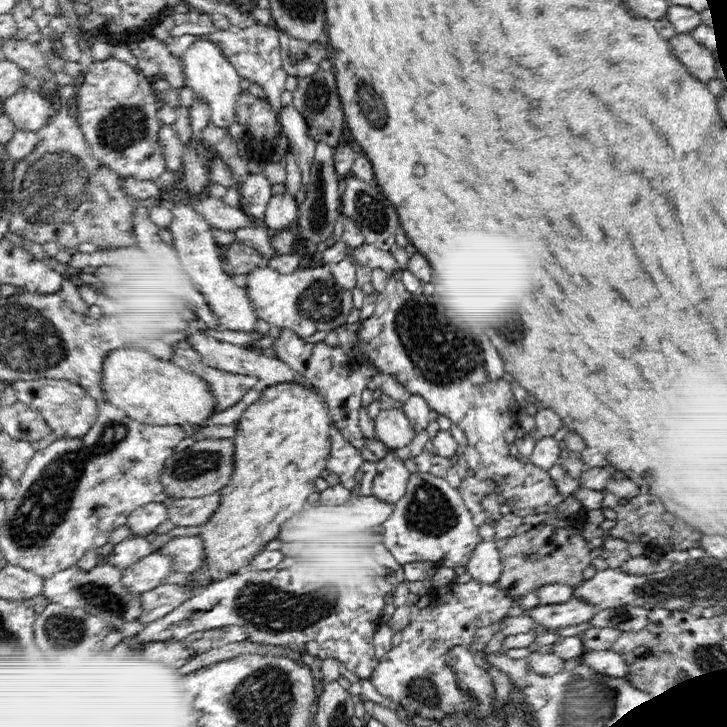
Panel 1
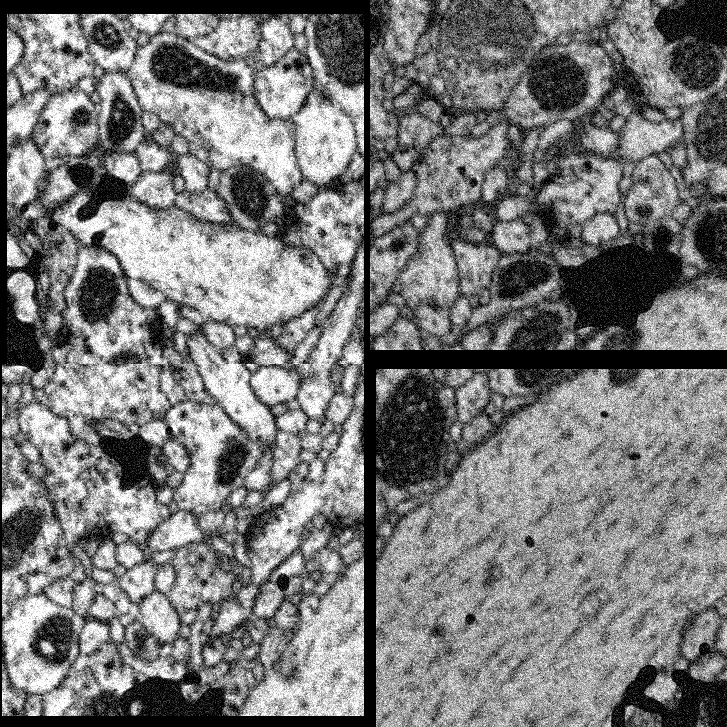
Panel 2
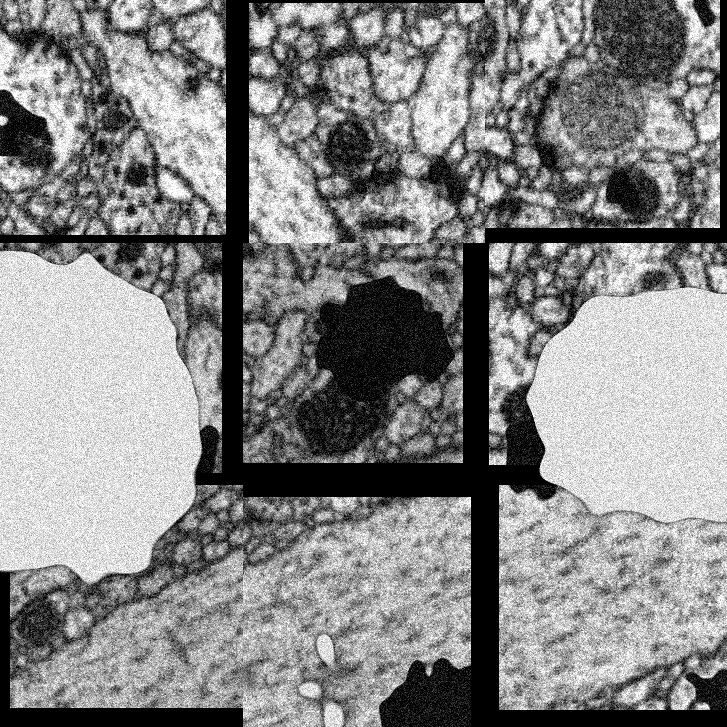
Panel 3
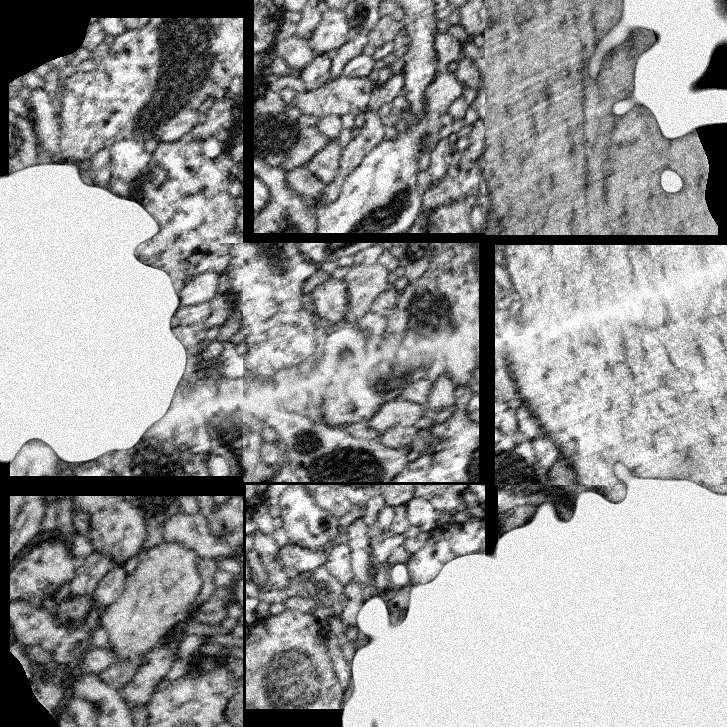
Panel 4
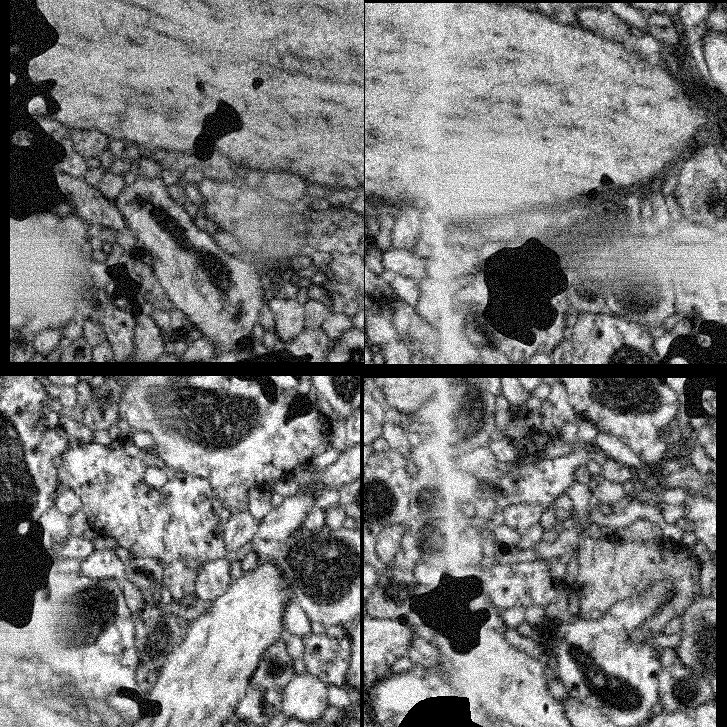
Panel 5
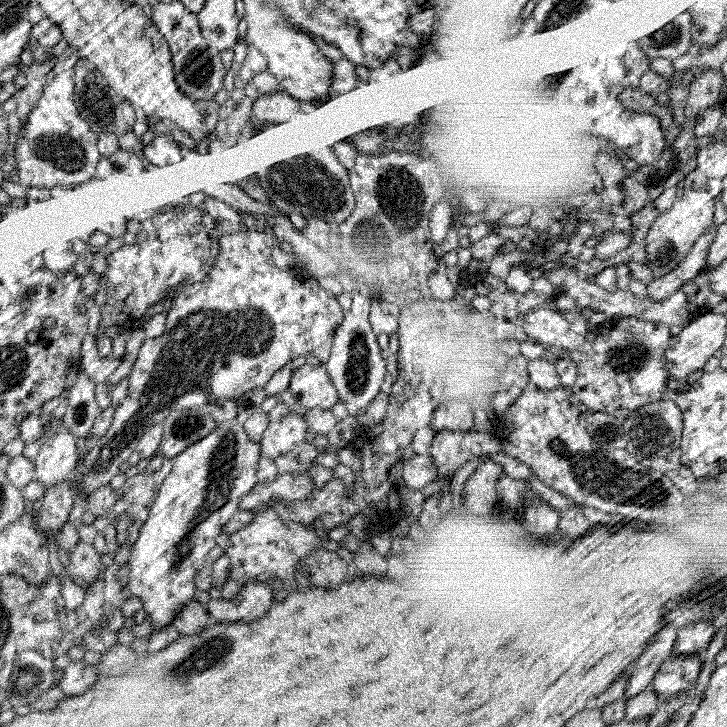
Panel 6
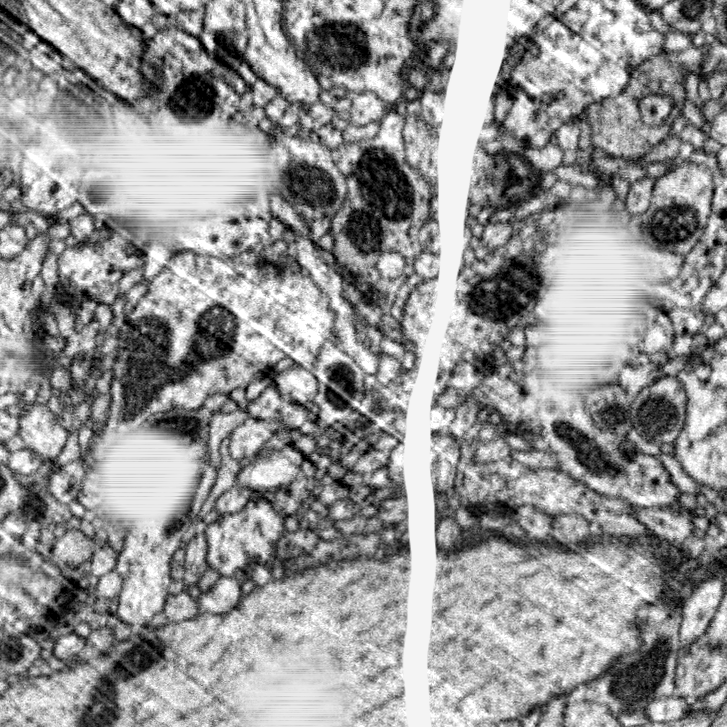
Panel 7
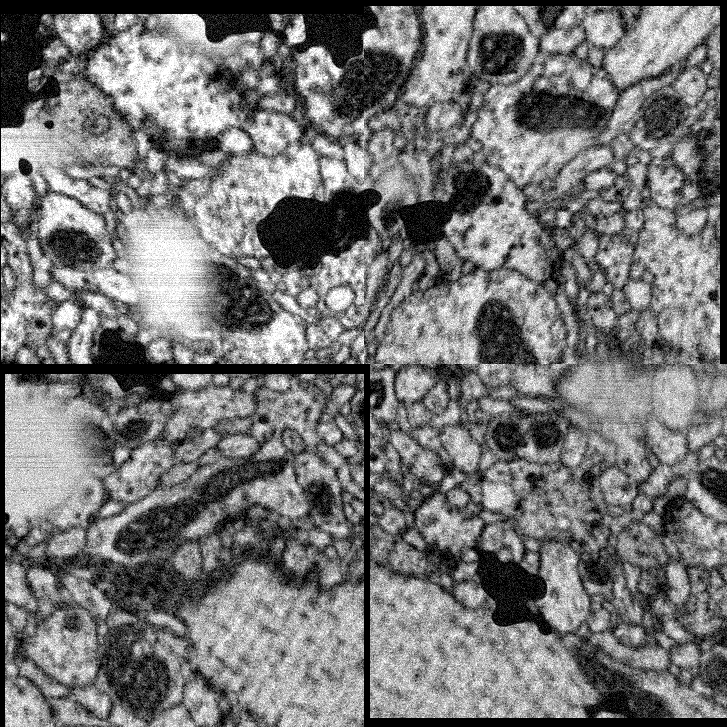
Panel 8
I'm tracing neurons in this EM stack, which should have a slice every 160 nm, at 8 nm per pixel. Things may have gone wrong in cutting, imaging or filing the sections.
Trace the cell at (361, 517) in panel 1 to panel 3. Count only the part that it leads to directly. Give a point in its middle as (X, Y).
(211, 377)

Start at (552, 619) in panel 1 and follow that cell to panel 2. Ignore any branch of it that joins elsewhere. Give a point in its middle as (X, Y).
(138, 583)

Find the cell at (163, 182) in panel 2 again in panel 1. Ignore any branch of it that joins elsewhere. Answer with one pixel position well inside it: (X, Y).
(191, 556)

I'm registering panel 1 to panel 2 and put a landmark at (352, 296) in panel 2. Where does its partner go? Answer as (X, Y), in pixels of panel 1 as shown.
(297, 383)

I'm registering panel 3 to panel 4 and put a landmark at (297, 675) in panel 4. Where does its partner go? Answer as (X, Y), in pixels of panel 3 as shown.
(600, 114)

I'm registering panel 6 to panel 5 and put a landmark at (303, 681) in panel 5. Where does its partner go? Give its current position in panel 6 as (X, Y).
(223, 39)

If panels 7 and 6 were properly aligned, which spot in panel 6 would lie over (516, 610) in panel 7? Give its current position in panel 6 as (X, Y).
(516, 646)

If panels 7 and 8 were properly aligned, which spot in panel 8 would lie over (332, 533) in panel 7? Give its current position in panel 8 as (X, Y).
(375, 518)

